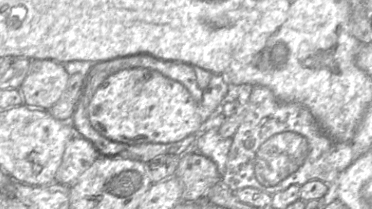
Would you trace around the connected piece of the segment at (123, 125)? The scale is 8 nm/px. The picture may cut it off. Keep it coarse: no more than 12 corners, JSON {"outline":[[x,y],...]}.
{"outline":[[147,68],[107,77],[88,106],[109,140],[173,143],[203,130],[229,83],[196,102]]}

